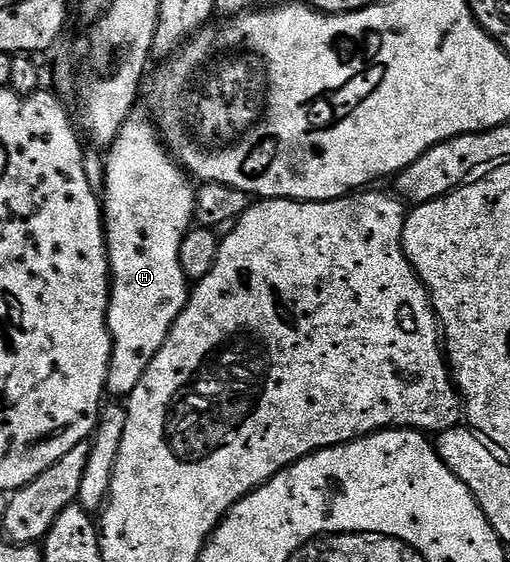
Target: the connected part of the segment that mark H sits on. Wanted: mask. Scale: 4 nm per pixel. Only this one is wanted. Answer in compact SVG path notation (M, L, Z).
M137 116L130 117L129 121L123 124L117 139L107 147L104 159L103 221L111 279L107 317L109 335L113 341L105 385L110 395L128 396L147 372L159 348L163 348L163 344L169 338L169 330L189 303L191 282L185 277L181 267L179 248L195 222L195 186L176 157L167 152L167 146L156 125L152 121L144 122Z

